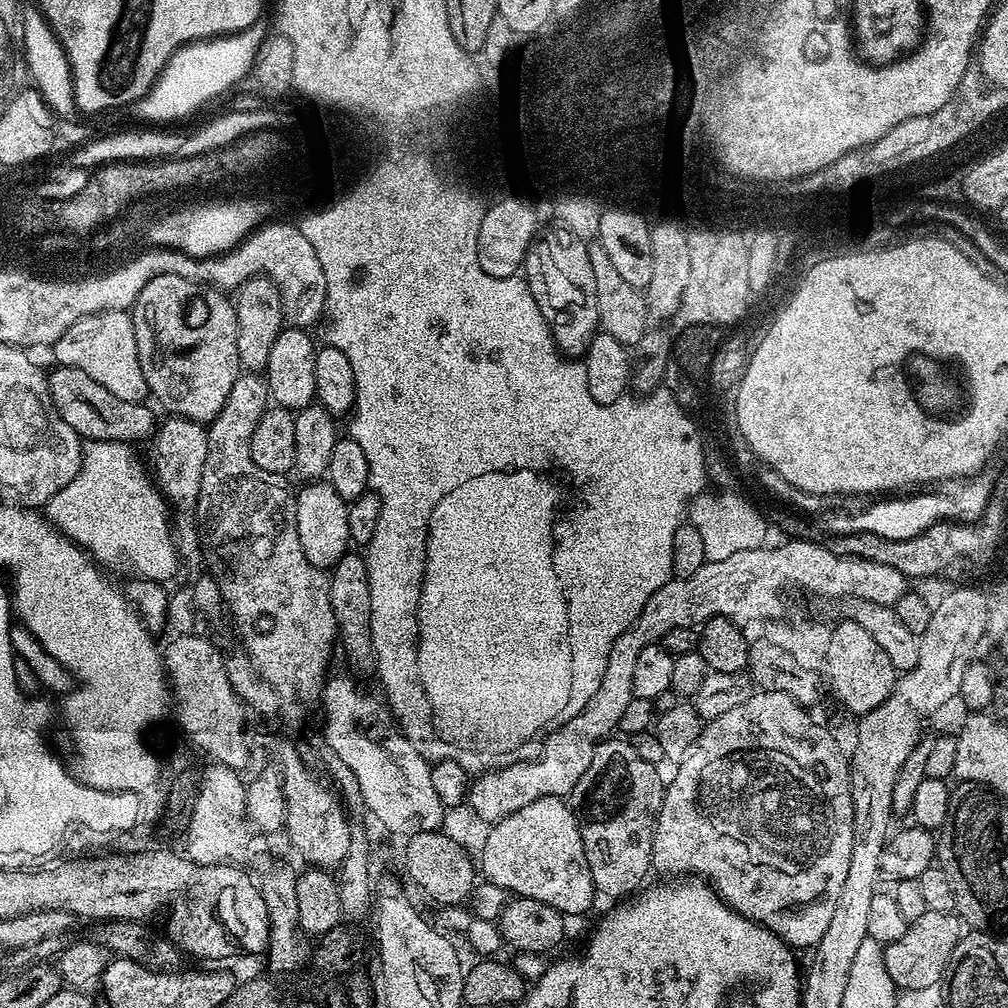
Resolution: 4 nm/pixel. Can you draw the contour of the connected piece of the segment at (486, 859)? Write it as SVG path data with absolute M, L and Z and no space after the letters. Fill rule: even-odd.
M559 796L538 798L538 802L530 802L530 806L522 806L522 810L514 810L514 814L497 820L487 831L480 860L478 856L478 868L487 883L502 886L513 897L525 896L534 898L534 902L546 902L546 906L554 906L554 910L568 918L582 915L591 906L592 899L597 899L590 866L586 866L586 850L582 850L580 827L567 799Z

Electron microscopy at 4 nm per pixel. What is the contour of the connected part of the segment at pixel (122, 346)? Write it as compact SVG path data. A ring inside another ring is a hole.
M127 311L100 312L81 318L58 338L50 352L56 355L55 363L59 367L77 368L90 374L94 382L106 386L110 394L126 402L140 402L149 395L148 383L136 353L132 317Z

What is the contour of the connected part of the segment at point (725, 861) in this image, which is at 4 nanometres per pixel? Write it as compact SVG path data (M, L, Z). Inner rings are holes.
M756 690L741 705L727 711L721 717L707 721L700 729L698 742L689 750L686 758L675 765L676 773L673 774L672 781L670 779L667 781L664 789L664 801L656 819L656 829L652 835L652 868L655 871L665 872L668 875L665 877L668 878L699 878L711 884L716 889L716 893L726 901L732 911L742 913L748 920L754 920L757 924L763 924L769 932L775 932L776 935L784 939L785 944L796 950L799 950L799 948L811 949L820 941L822 934L826 934L826 926L830 926L830 918L834 915L834 905L838 902L838 898L842 894L842 886L846 883L846 873L848 867L850 867L850 850L852 849L852 839L854 838L854 830L852 829L852 787L850 786L850 778L848 777L850 771L849 757L846 755L846 752L840 749L839 742L808 712L811 711L805 705L799 704L794 698L790 698L786 694Z

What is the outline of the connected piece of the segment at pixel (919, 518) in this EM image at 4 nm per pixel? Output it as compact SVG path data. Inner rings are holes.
M987 465L982 471L973 476L960 477L958 480L943 481L943 488L937 492L937 498L930 498L926 494L910 498L884 498L882 502L867 505L870 516L878 516L878 530L880 535L893 540L908 540L919 535L940 521L979 521L993 490L999 467Z

